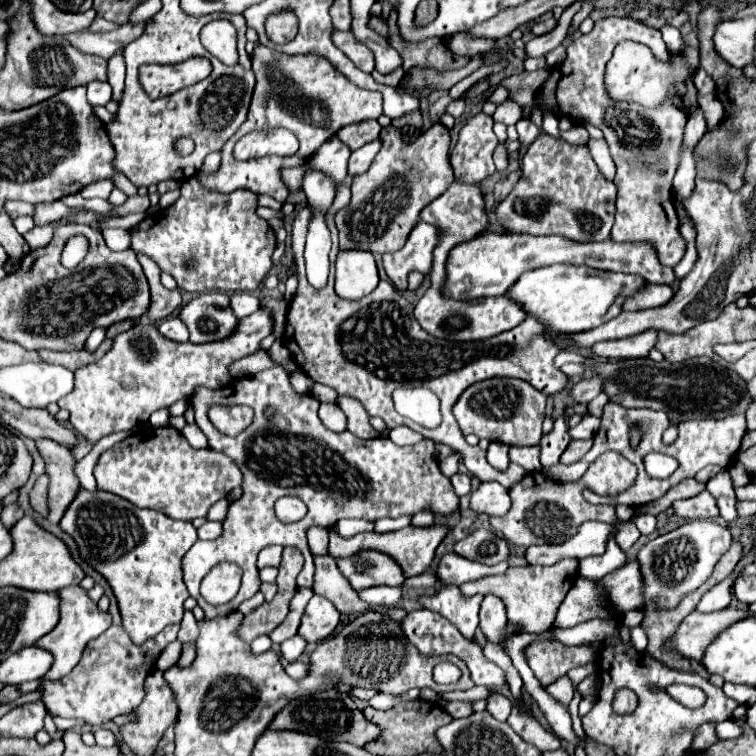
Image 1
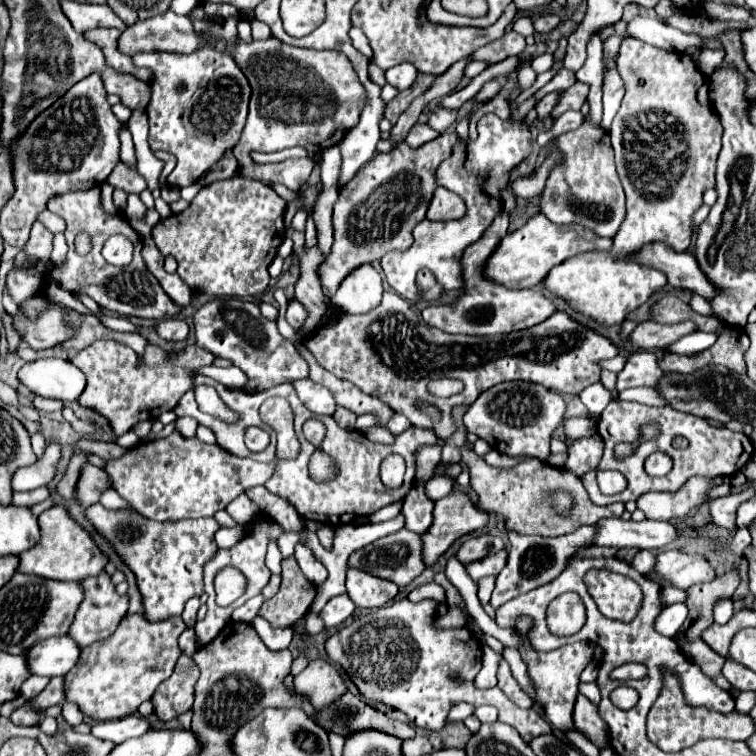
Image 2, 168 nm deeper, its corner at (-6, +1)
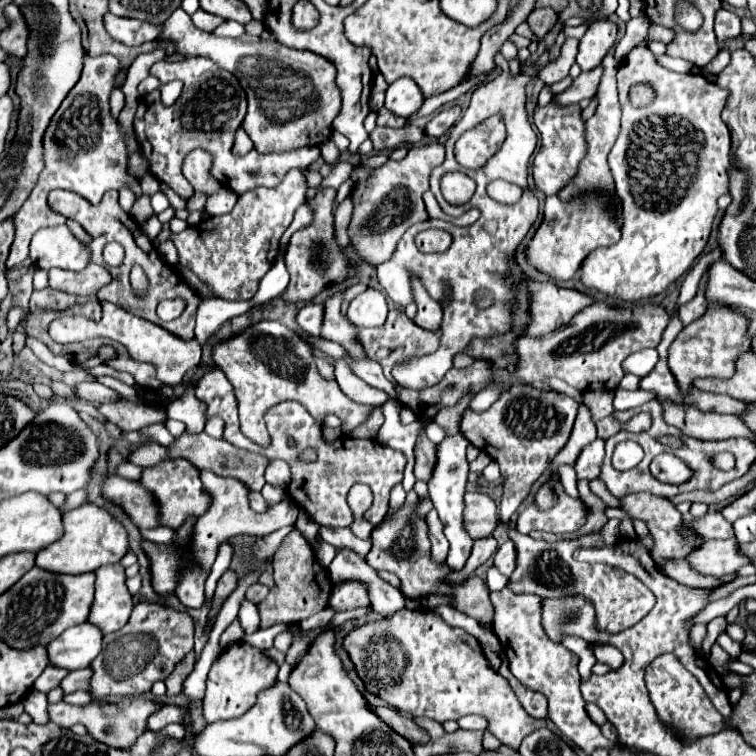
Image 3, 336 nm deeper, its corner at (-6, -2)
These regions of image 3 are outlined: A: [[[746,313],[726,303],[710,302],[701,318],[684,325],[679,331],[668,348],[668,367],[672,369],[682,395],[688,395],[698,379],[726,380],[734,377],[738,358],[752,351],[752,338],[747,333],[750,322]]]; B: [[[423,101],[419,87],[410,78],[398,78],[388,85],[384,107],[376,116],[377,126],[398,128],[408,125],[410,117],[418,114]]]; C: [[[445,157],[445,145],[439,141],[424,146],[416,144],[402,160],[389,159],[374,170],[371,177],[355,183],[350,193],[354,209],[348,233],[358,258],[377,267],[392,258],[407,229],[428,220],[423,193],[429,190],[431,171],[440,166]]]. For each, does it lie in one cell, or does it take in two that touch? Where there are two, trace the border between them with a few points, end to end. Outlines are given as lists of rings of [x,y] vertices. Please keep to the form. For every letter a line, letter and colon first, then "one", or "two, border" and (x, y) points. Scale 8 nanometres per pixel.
A: one
B: two, border (384, 107), (396, 116), (408, 120)
C: one

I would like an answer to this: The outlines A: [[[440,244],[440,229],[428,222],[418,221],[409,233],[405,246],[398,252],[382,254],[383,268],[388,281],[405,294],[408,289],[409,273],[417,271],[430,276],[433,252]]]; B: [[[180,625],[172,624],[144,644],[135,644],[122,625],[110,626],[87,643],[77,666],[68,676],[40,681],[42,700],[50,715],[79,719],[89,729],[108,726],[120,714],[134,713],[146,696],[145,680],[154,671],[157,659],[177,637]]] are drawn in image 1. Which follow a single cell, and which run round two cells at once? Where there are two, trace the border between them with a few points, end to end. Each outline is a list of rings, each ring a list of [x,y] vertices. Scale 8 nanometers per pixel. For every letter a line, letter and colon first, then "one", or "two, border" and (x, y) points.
A: one
B: one

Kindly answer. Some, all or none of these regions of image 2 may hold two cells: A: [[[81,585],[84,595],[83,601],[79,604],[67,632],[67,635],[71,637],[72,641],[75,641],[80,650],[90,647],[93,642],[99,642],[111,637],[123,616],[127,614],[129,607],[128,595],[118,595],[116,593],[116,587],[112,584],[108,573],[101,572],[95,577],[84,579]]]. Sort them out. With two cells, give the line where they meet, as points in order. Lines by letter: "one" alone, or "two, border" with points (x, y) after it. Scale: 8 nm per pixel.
A: one

